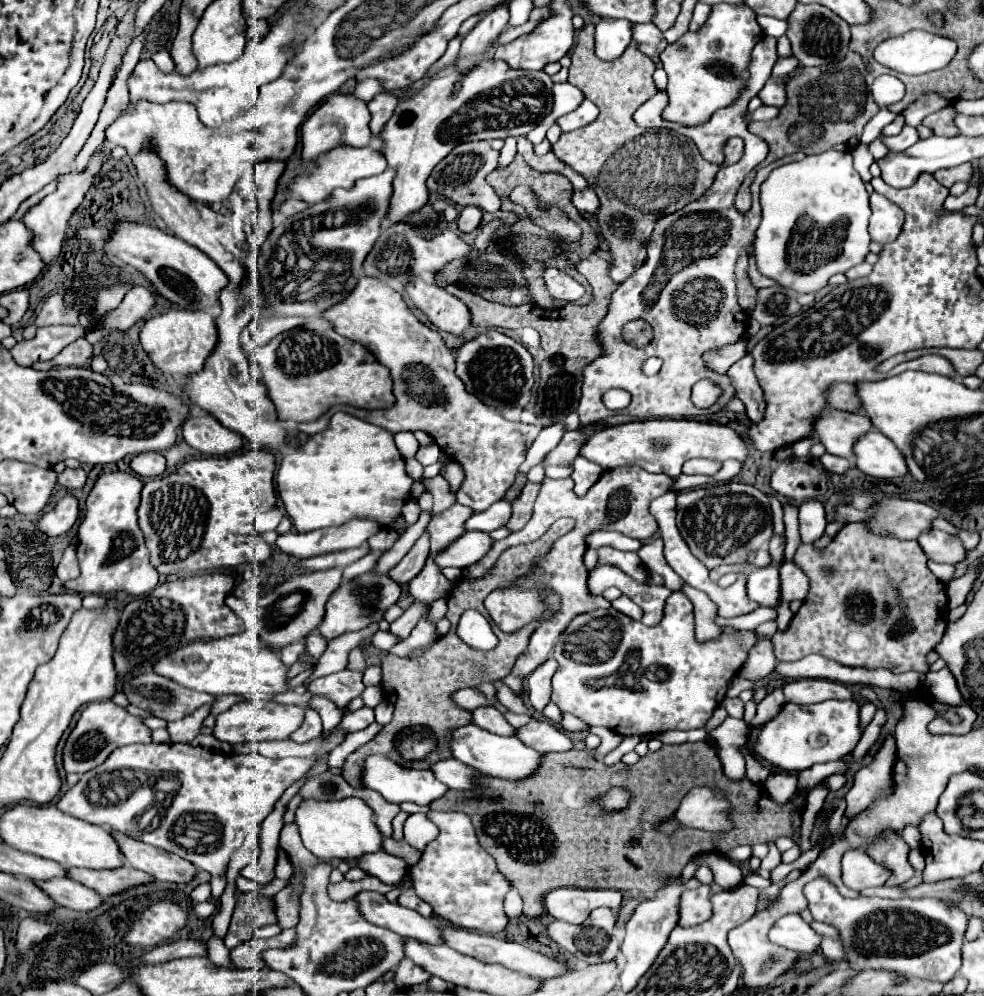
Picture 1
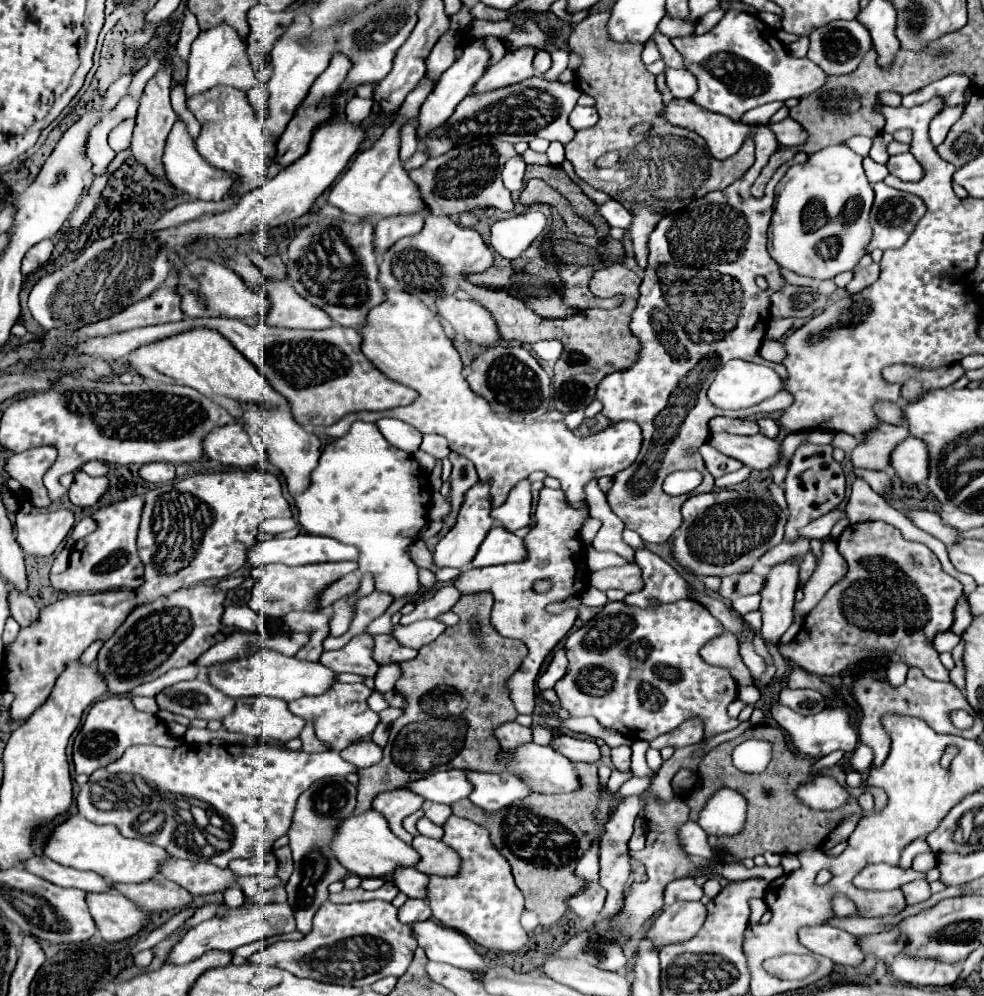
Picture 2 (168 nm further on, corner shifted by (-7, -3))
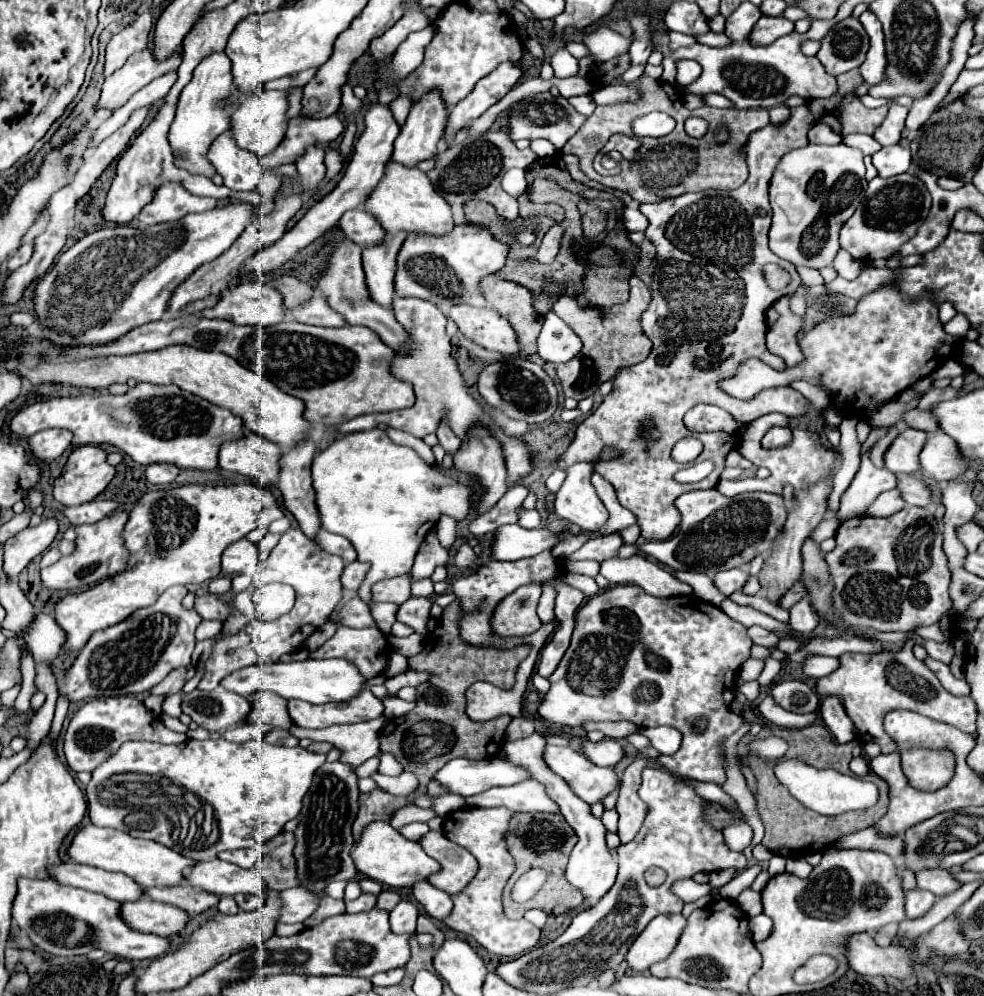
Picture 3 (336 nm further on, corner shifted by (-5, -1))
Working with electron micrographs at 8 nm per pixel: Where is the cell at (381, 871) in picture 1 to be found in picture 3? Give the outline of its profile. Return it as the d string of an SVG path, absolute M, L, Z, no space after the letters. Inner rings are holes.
M427 880L417 882L417 884L411 888L411 892L413 892L413 896L417 898L417 902L423 906L423 910L425 910L429 916L437 918L437 920L441 920L441 918L443 918L445 914L449 914L451 908L453 908L451 896L449 896L447 892L435 888L435 886L429 884Z

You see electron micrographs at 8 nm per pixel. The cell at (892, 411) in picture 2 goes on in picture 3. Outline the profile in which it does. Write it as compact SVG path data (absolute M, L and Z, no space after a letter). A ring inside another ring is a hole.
M911 408L903 414L903 420L907 426L917 428L917 430L937 430L937 422L933 422L933 416L929 412L921 412L919 408Z

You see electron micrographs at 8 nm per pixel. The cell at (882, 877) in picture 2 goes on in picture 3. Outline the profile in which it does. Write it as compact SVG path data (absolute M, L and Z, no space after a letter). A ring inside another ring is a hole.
M941 868L919 870L919 872L915 872L915 880L917 880L917 888L931 890L935 896L949 894L949 892L957 890L957 886L961 886L957 880L951 878L951 874L947 870L941 870Z

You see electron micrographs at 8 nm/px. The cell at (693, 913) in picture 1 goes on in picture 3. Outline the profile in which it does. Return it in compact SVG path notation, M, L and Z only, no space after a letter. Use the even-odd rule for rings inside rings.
M661 914L635 938L627 952L627 962L635 972L645 972L653 962L665 960L677 946L687 918L683 914Z

